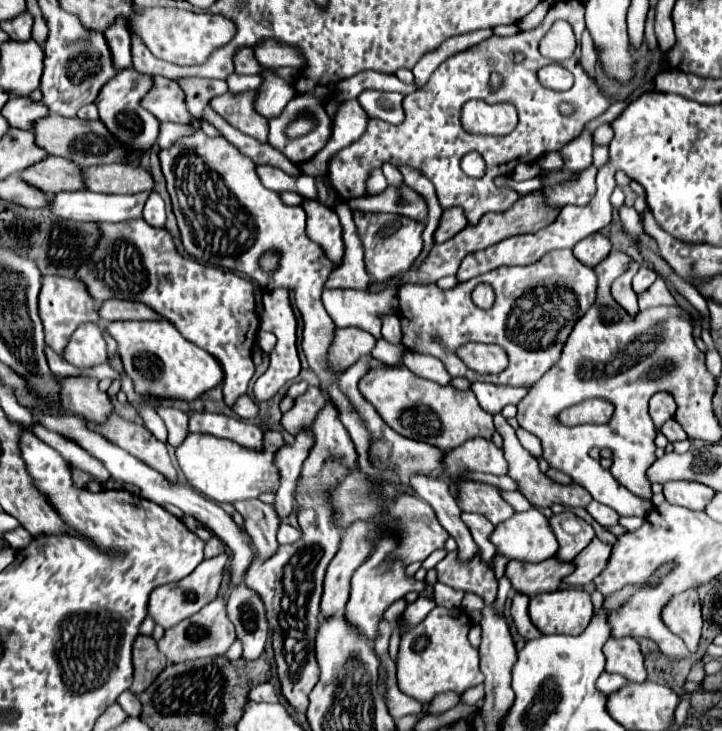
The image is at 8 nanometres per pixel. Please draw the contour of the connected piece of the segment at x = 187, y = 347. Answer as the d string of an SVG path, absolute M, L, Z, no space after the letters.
M110 322L108 334L118 342L118 352L124 362L126 374L134 382L134 390L144 398L154 396L158 400L184 400L194 402L204 392L224 382L224 370L220 362L182 338L182 334L168 322Z

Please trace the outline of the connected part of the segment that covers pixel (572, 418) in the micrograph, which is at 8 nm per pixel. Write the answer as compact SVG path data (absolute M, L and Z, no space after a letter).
M604 398L584 400L560 414L560 420L566 426L578 426L578 424L608 424L614 414L614 404Z

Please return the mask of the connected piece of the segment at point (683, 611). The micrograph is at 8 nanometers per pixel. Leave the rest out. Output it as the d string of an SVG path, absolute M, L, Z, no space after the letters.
M686 590L674 596L662 610L662 620L676 636L684 640L686 646L694 648L702 632L702 612L696 590Z

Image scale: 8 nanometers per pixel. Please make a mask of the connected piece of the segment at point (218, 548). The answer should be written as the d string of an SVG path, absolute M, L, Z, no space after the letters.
M212 536L212 538L206 542L206 548L204 548L204 556L206 556L206 558L212 558L212 556L218 556L218 554L222 554L224 550L226 550L226 546L220 542L220 538Z

